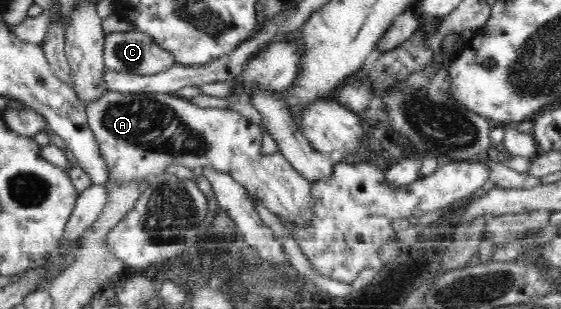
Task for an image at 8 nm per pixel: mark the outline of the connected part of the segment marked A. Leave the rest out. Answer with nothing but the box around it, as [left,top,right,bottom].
[35,91,315,289]

